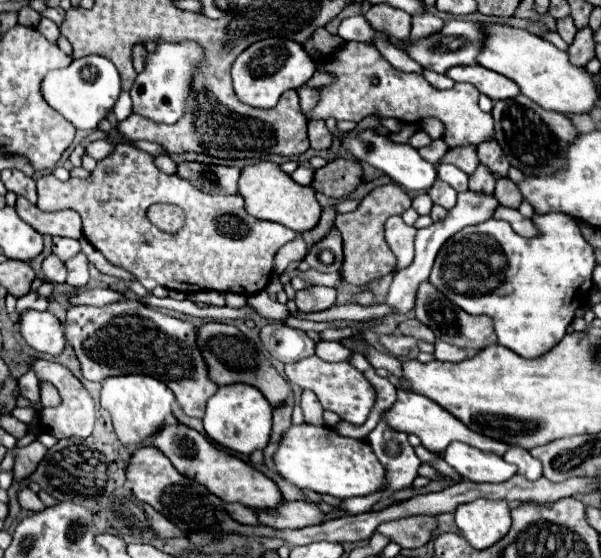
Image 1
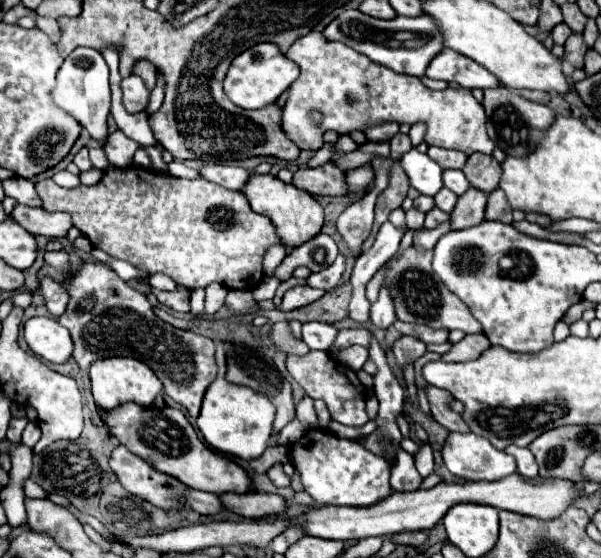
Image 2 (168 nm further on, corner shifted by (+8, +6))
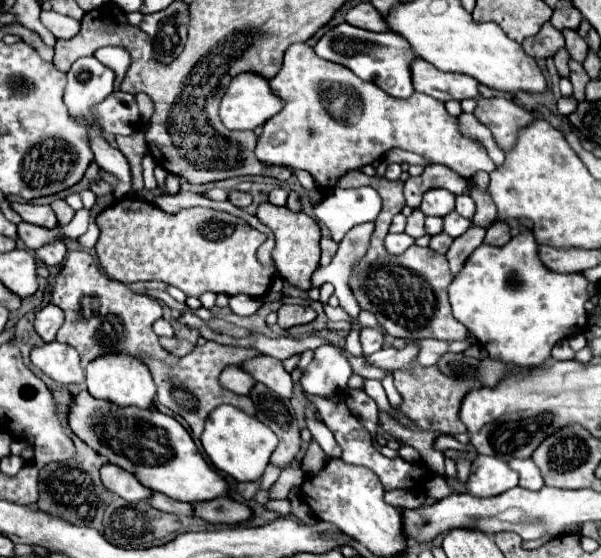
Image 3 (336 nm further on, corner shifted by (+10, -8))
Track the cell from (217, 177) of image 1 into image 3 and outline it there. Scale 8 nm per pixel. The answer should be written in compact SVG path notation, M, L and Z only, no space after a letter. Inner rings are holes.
M232 190L232 192L228 194L228 200L230 200L234 206L238 206L238 208L246 208L246 206L252 202L252 196L250 196L250 192L236 192L236 190Z

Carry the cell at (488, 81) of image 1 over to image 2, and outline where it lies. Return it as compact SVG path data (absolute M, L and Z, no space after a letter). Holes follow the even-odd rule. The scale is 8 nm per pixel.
M444 48L440 54L432 58L432 62L426 68L426 78L434 80L446 80L446 82L458 82L462 88L474 90L474 88L496 88L498 78L490 74L486 68L480 68L474 60Z

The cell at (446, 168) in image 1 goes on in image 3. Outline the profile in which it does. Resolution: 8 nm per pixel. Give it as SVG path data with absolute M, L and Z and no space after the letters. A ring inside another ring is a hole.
M468 194L456 196L456 212L470 220L474 216L474 200Z

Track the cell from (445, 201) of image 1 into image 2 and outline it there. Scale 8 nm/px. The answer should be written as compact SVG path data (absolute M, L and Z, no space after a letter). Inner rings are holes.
M442 188L436 196L434 196L434 200L436 200L436 206L440 208L440 210L444 210L444 212L452 212L454 210L454 206L456 206L456 200L458 200L458 196L456 194L452 194L452 190L448 190L448 188Z

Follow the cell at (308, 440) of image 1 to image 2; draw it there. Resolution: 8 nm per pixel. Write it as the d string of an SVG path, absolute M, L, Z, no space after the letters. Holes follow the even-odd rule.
M310 430L306 432L296 444L292 444L292 454L296 458L296 468L300 472L302 478L302 486L304 490L312 496L316 506L374 506L380 500L388 498L392 494L390 488L390 466L382 456L372 454L370 450L366 450L364 446L360 446L356 440L344 440L338 438L326 430Z

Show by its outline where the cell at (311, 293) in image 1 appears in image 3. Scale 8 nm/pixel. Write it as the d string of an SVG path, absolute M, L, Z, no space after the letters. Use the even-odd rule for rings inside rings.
M282 304L278 310L278 326L288 330L298 324L308 324L316 318L316 310L310 306L294 306L294 304Z

